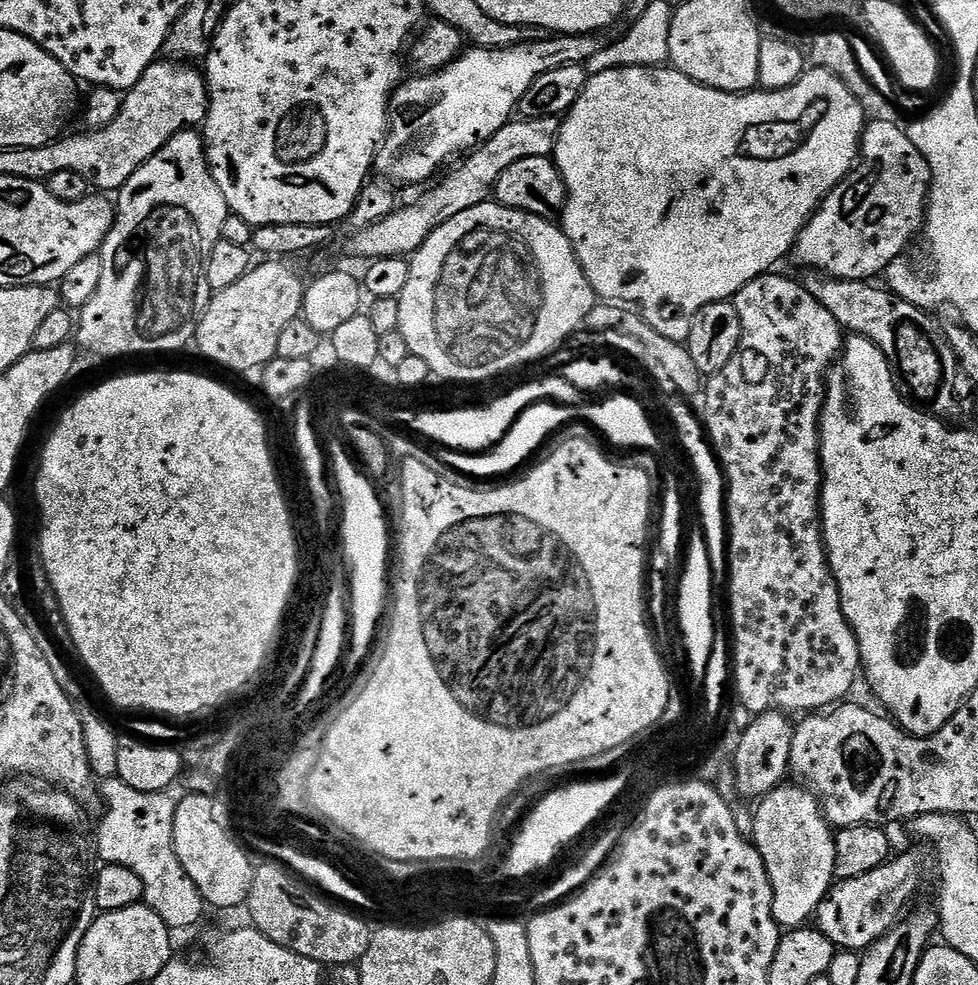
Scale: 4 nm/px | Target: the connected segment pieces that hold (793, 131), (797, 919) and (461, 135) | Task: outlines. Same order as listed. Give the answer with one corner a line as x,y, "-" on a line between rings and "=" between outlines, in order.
671,66
616,68
589,76
582,94
578,94
578,102
574,102
572,109
560,120
554,159
568,191
562,227
597,297
604,302
635,306
662,338
687,341
690,326
702,306
719,300
731,301
746,282
771,273
775,269
772,267
795,249
800,231
807,226
820,203
848,177
857,163
860,137
864,135
866,123
864,108
862,101
837,76
815,66
809,67
794,86
777,92
714,90
686,78
686,74
=
785,782
757,803
760,805
756,808
756,821
752,824
752,832
750,831
751,839
760,852
760,857
770,878
774,918
784,930
805,927
815,917
818,906
828,895
828,890
832,887
836,875
834,870
834,854
836,853
834,829
825,820
815,792
799,783
796,784
=
580,32
552,34
542,41
530,41
502,49
472,46
461,52
446,67
436,72
417,75
417,80
409,79
401,83
388,101
388,135
376,151
375,171
380,171
385,176
381,177
393,185
420,184
423,180
430,179
436,168
442,167
451,156
459,157
498,134
498,130
502,130
502,126
506,126
508,121
513,119
514,113
520,107
522,94
530,90
534,78
546,74
546,70
558,70
562,66
575,64
584,65
588,58
605,47
604,38
600,34

